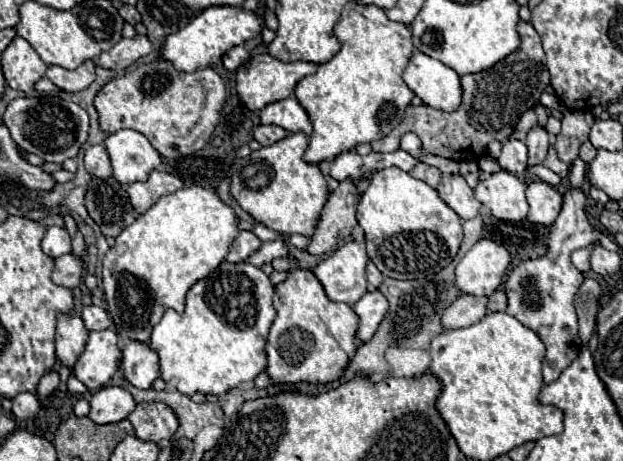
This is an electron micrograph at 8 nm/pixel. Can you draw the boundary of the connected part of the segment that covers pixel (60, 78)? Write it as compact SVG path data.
M85 61L81 67L69 71L57 65L47 67L47 77L61 89L67 93L79 93L83 89L87 89L93 81L95 81L95 63L93 61Z

